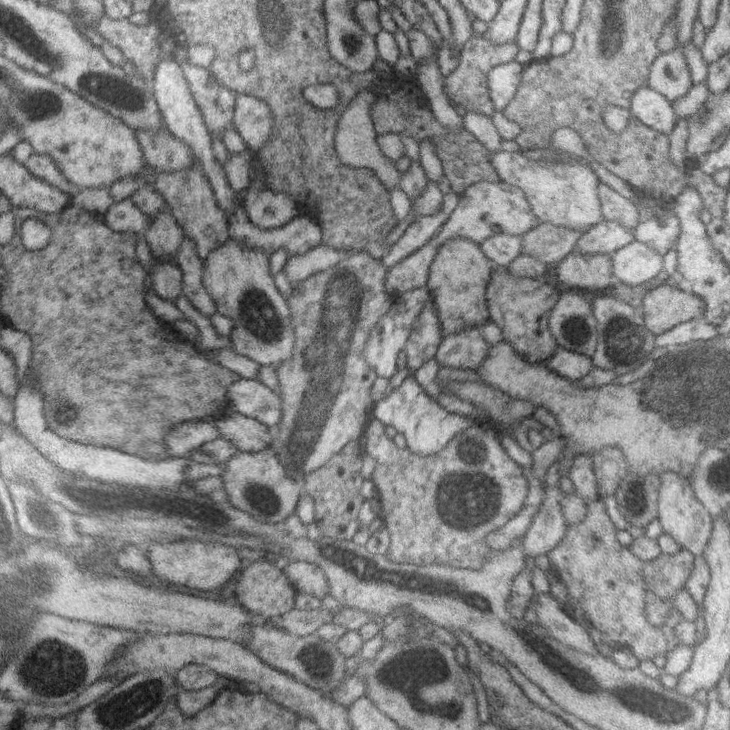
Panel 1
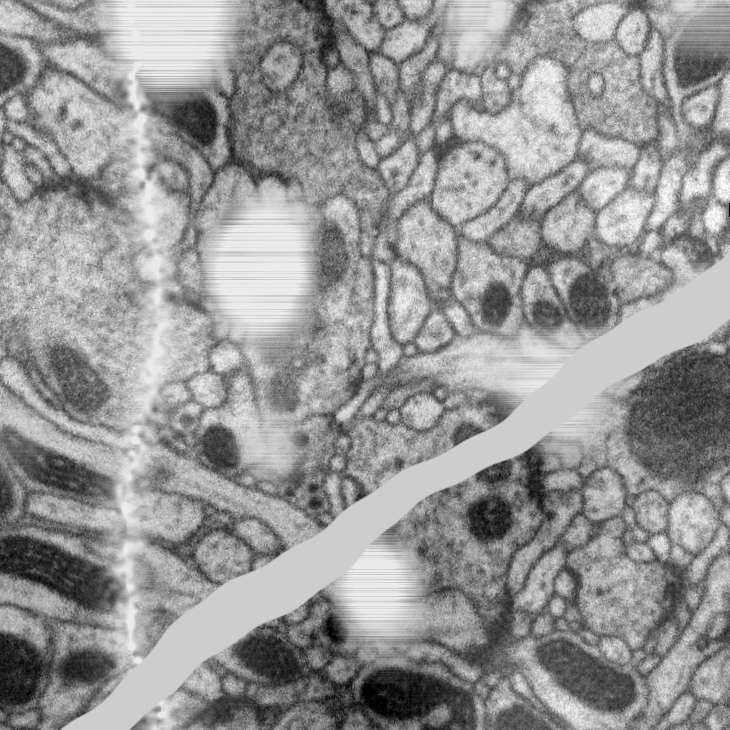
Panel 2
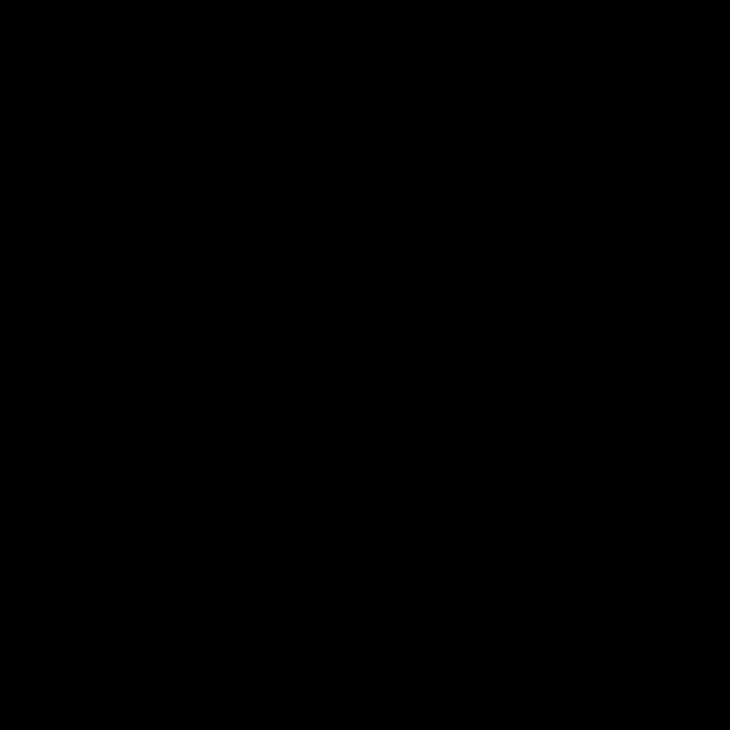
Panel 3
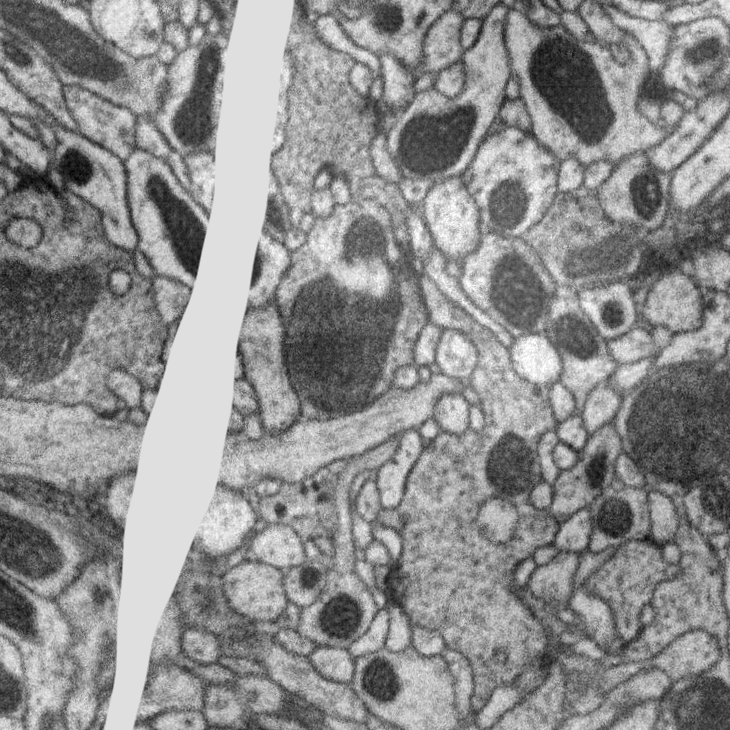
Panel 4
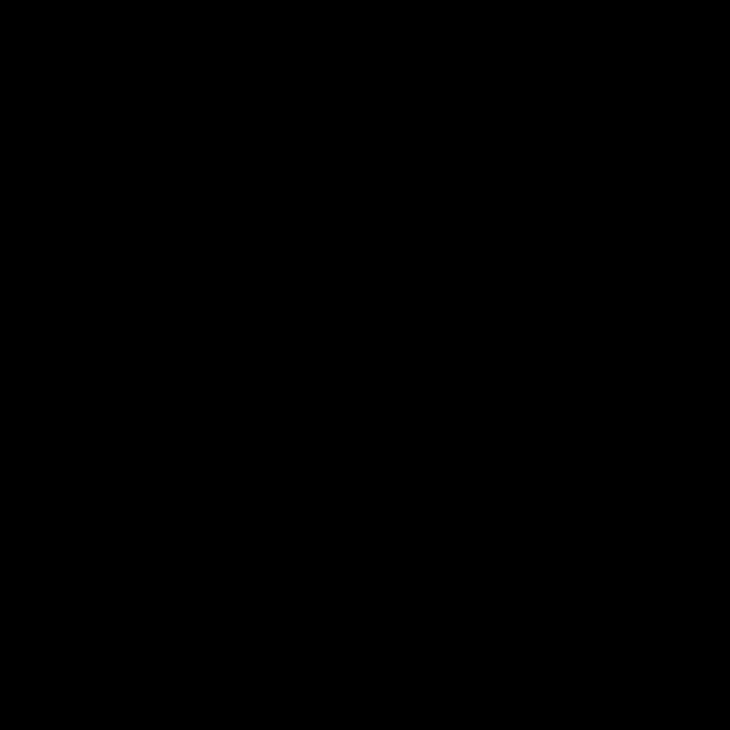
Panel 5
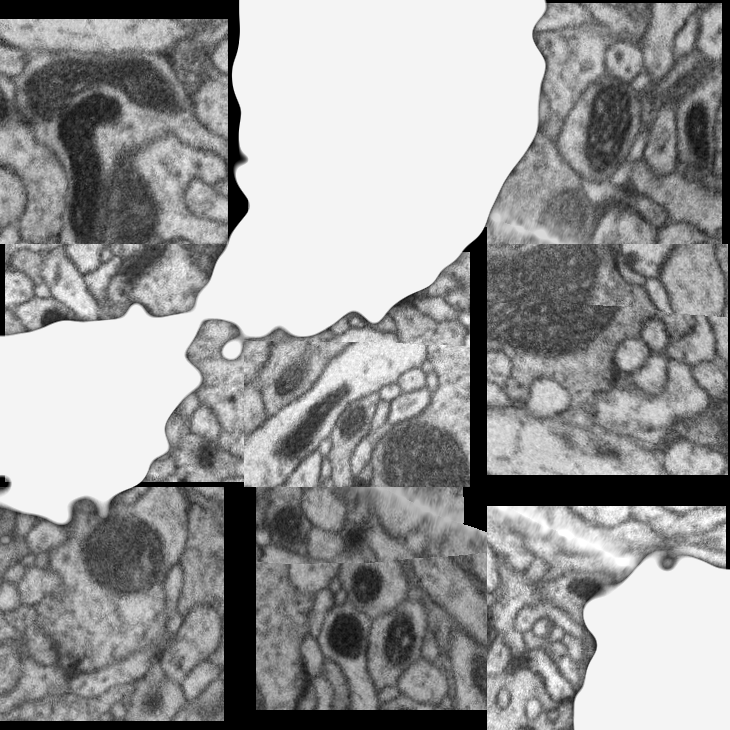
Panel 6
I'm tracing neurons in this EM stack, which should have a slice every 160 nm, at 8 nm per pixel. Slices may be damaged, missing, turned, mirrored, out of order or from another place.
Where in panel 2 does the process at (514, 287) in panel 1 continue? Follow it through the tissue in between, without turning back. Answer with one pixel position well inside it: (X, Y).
(489, 286)

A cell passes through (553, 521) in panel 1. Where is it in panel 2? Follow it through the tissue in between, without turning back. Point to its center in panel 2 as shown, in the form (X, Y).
(534, 599)

